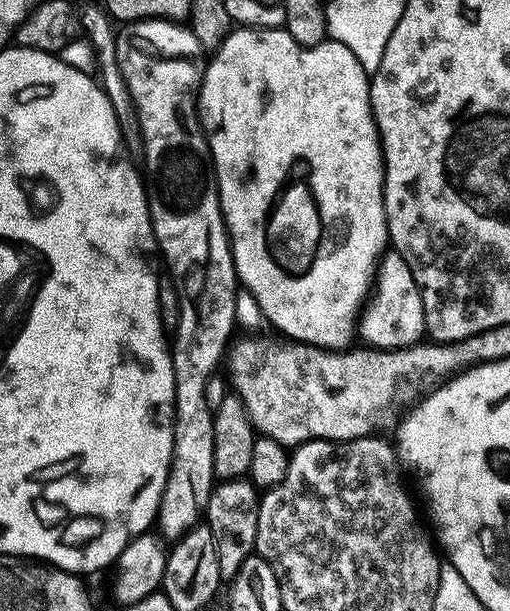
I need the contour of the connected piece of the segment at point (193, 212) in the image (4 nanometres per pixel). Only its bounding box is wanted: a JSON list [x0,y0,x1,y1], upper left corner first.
[116,19,240,541]

